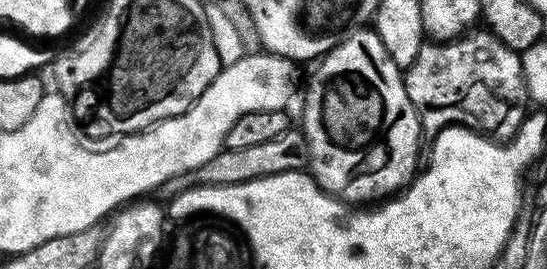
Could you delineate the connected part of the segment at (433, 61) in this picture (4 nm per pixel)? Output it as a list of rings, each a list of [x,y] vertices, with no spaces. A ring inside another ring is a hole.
[[[469,30],[447,42],[425,43],[416,61],[403,73],[404,89],[417,110],[432,108],[428,112],[428,120],[435,126],[448,126],[455,121],[457,125],[480,130],[483,124],[492,123],[496,124],[497,137],[508,138],[520,127],[526,115],[525,109],[520,109],[520,103],[526,100],[521,53],[500,41],[493,32],[476,31]]]

